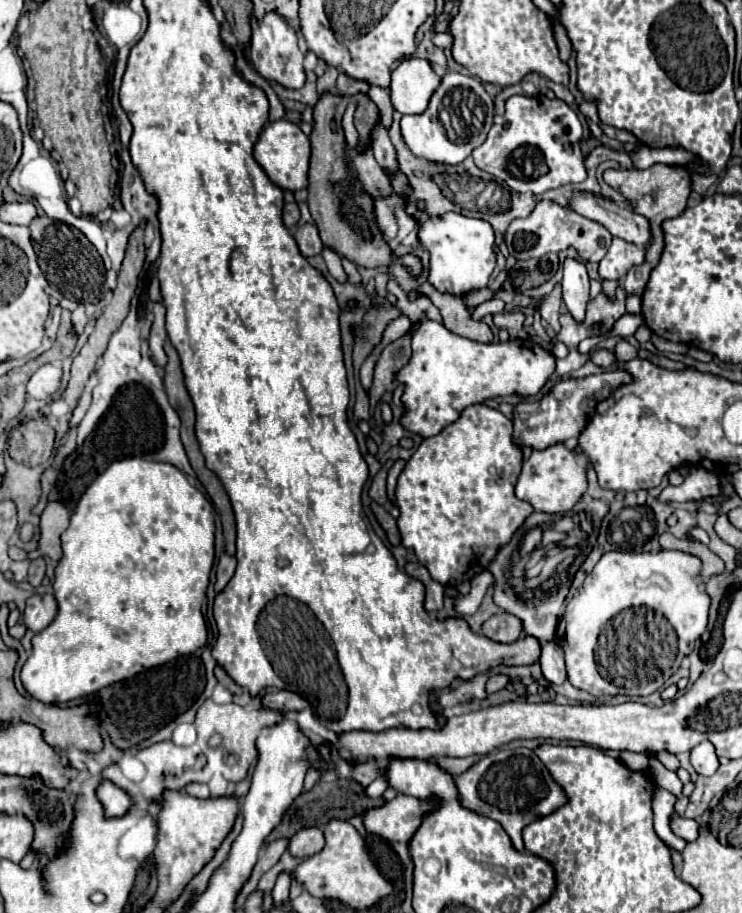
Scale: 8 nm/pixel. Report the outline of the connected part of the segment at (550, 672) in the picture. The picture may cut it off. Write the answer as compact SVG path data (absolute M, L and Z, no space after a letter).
M547 642L543 646L539 664L541 664L543 676L549 682L553 682L553 684L565 682L565 662L563 662L563 654L561 654L561 648L557 646L557 642Z

